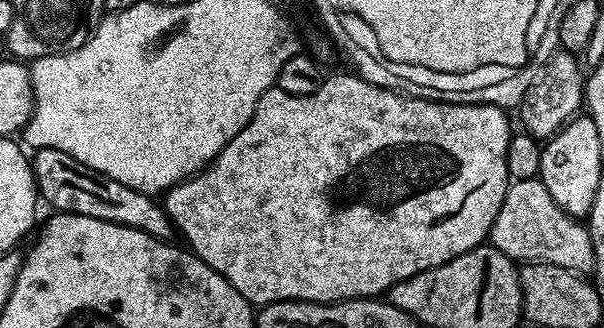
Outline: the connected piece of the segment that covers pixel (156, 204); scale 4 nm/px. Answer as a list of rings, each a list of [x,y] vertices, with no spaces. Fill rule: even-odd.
[[[38,149],[32,154],[31,164],[40,200],[44,204],[46,201],[51,207],[50,210],[91,215],[91,219],[119,223],[123,227],[138,229],[152,237],[169,239],[174,236],[173,220],[165,213],[164,204],[156,196],[123,187],[123,183],[115,183],[115,179],[71,159],[71,155],[63,151]]]

